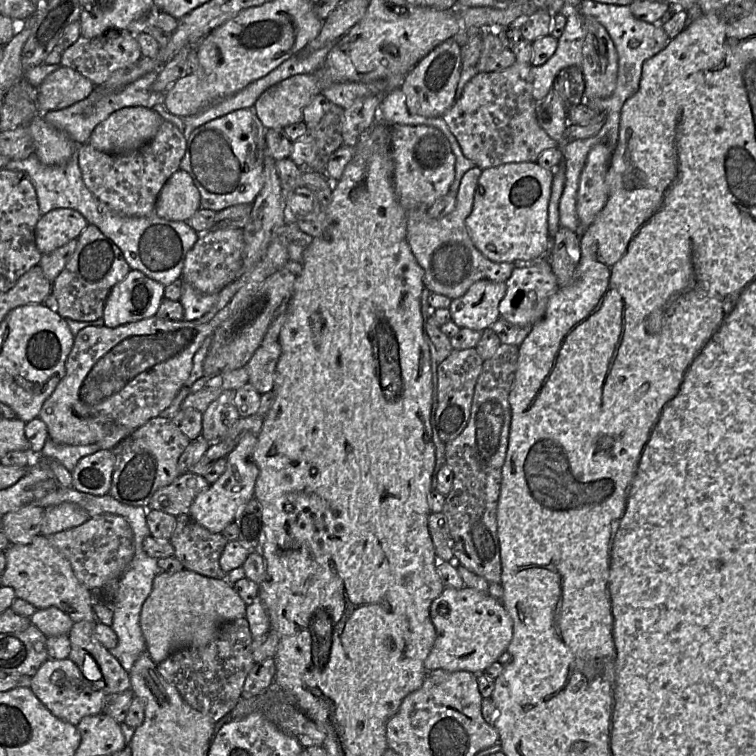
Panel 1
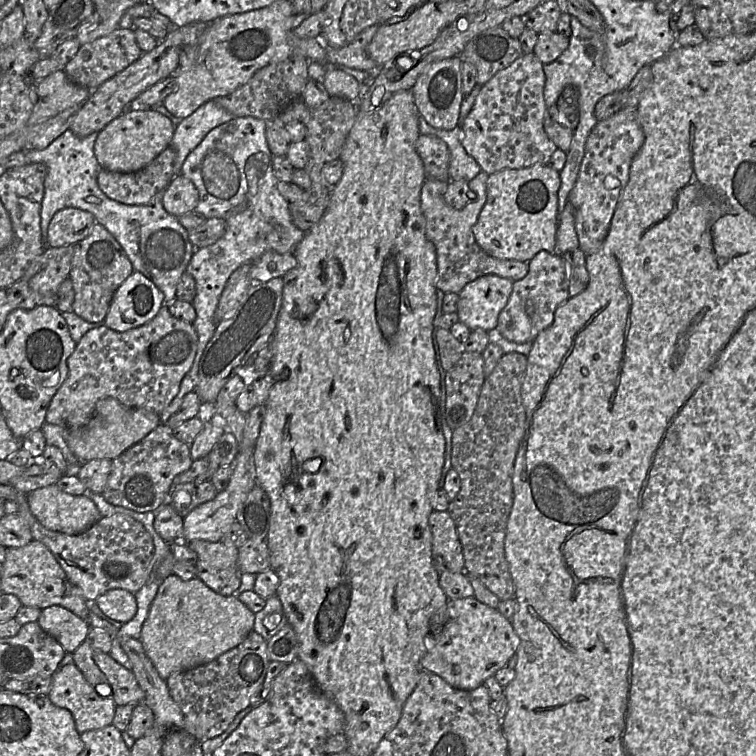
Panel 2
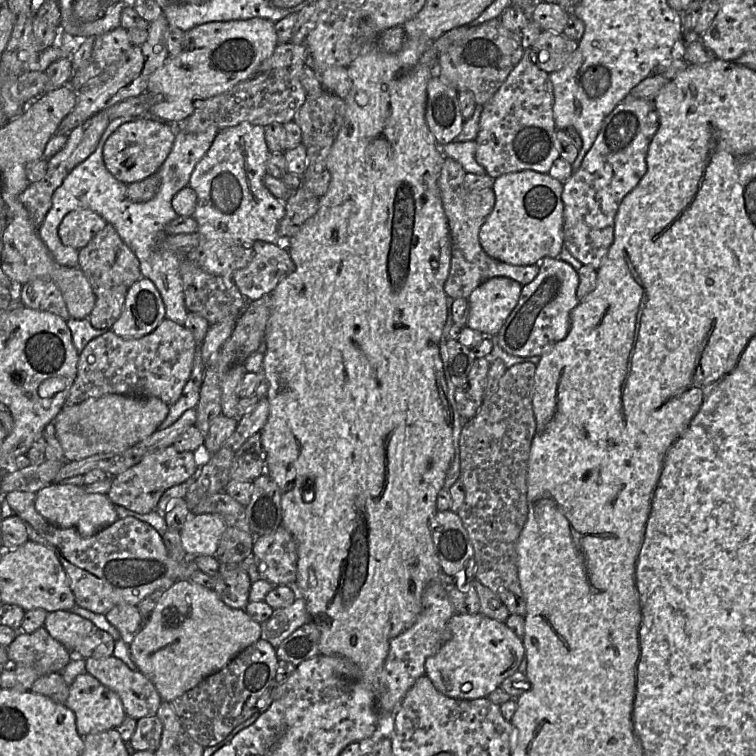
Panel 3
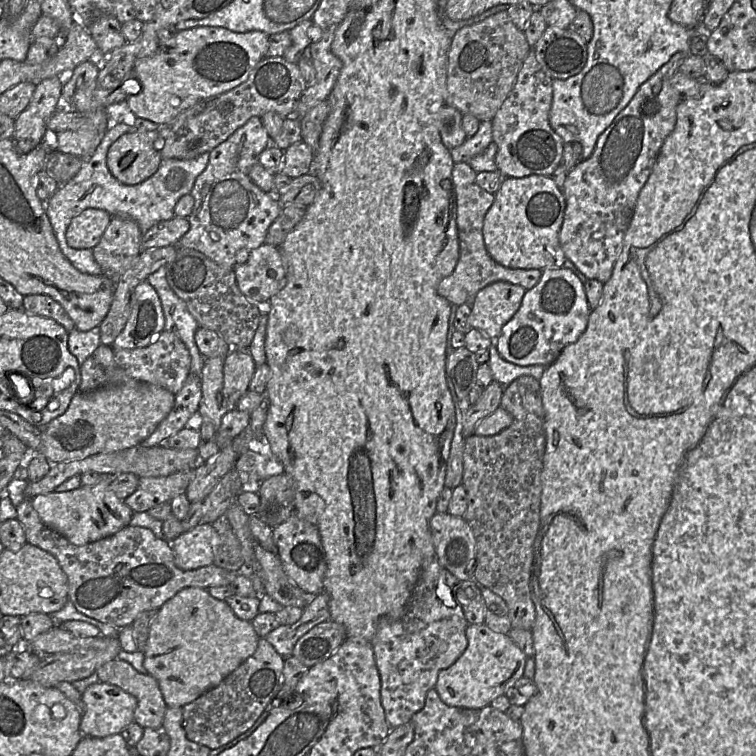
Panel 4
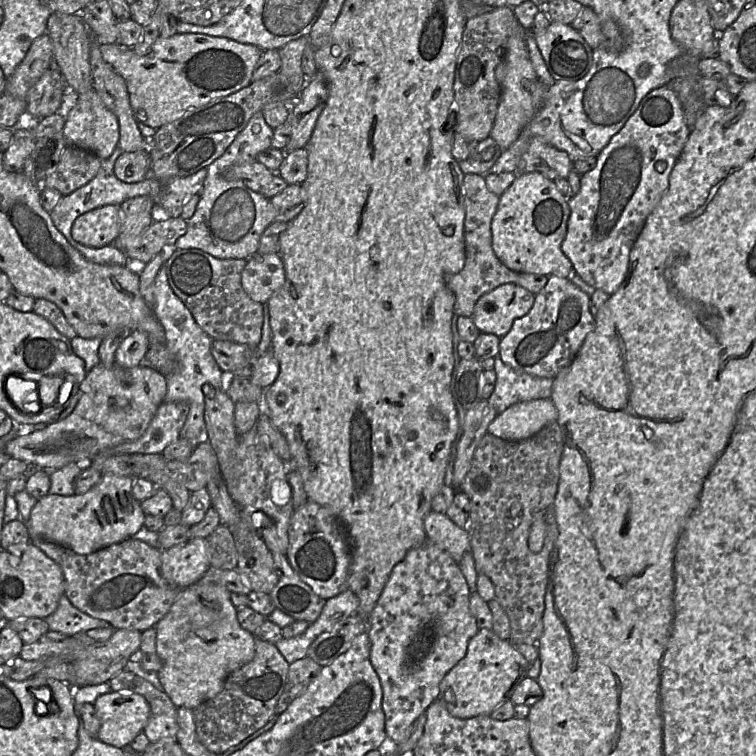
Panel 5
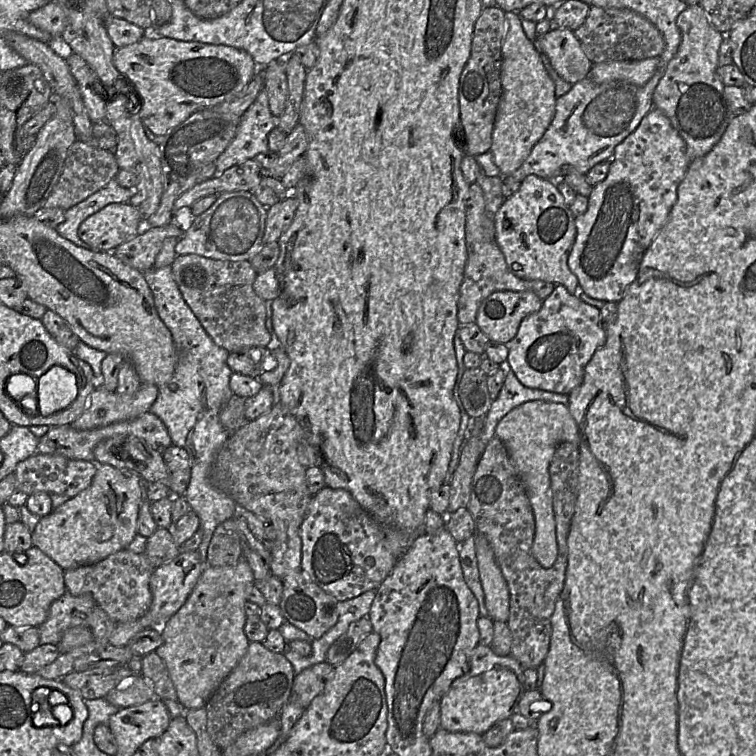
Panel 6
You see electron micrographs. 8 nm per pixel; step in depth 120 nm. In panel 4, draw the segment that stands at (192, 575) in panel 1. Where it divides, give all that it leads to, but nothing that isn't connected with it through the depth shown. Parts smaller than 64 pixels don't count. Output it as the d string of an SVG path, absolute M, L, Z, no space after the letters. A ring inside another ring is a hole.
M186 587L167 600L158 609L149 628L143 650L143 665L156 679L168 707L183 707L208 690L219 685L230 673L257 649L259 635L249 621L238 618L231 607L218 600L207 589Z

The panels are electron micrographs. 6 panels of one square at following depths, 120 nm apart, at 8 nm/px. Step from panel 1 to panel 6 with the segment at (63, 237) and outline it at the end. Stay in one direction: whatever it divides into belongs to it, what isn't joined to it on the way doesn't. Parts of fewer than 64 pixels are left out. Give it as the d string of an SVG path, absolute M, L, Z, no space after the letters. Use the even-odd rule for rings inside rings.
M112 203L86 218L77 234L92 250L113 252L141 232L139 211L129 203Z

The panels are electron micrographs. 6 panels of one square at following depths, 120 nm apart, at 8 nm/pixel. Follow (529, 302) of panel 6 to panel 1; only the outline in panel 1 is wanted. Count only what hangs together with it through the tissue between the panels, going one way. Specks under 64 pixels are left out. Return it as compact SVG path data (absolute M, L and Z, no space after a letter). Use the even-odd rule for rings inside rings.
M479 280L461 297L451 300L451 320L459 328L483 331L500 317L499 304L505 294L505 282Z

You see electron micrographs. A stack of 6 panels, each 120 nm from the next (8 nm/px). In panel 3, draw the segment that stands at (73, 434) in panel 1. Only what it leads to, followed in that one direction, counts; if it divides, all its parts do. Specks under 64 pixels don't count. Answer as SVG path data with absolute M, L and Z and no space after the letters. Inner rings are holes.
M165 318L151 333L139 339L117 336L112 330L95 337L79 353L77 375L65 405L106 394L157 397L172 406L188 381L198 344L184 325Z

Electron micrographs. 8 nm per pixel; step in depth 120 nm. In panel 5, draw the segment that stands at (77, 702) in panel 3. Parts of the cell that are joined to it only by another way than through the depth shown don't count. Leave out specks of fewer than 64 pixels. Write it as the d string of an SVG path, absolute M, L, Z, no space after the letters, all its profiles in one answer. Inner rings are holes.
M111 691L100 695L94 708L100 720L98 740L123 748L144 732L150 717L150 705L140 694Z

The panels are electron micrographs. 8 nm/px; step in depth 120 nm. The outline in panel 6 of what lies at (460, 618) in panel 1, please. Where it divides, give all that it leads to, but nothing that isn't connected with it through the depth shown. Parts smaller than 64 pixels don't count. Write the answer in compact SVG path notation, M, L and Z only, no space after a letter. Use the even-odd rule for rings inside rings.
M479 643L472 651L468 669L451 684L441 698L440 728L449 732L473 732L484 735L496 722L510 718L523 693L524 672L511 655L499 656L492 648Z

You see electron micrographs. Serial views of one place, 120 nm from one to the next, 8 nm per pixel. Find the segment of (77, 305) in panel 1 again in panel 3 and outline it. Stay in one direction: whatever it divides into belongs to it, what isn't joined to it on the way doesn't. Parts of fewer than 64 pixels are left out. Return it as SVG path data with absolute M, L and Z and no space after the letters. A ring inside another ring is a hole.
M107 224L78 251L78 268L88 279L96 298L87 319L96 329L111 330L122 313L129 288L142 277L138 258L124 243L116 229Z

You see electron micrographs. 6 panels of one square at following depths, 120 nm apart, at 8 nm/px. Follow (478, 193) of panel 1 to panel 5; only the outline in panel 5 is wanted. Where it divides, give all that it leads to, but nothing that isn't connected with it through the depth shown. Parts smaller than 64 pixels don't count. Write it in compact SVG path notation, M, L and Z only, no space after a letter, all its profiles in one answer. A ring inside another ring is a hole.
M538 172L518 174L499 196L491 221L492 249L496 257L511 271L570 278L574 268L561 251L569 214L566 197L558 192L552 180Z

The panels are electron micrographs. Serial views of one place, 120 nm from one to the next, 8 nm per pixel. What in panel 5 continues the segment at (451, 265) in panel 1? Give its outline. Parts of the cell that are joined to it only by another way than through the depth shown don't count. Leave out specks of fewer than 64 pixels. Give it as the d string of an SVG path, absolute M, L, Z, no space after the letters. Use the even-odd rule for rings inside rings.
M465 174L461 192L465 209L465 264L460 272L445 277L447 287L455 296L454 313L457 318L459 316L472 317L478 299L503 284L516 284L534 295L540 292L549 277L511 271L499 261L492 249L491 221L497 210L499 197L488 190L484 176Z

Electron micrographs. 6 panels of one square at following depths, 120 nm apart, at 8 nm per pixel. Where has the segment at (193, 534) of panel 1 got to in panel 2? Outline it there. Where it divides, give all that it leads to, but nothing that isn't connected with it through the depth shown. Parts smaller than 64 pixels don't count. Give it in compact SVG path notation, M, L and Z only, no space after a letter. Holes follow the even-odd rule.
M193 540L186 544L198 557L194 565L197 578L202 580L209 588L220 595L236 595L241 584L242 574L237 565L238 548L227 546L222 541L208 542L205 540Z

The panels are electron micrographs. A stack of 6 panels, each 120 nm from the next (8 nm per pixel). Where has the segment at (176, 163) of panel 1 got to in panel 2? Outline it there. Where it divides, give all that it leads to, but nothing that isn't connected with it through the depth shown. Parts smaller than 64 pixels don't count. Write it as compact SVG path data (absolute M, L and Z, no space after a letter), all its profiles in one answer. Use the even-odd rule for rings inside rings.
M169 146L137 172L119 173L101 169L97 183L111 200L125 205L146 205L176 176L175 160L176 152Z

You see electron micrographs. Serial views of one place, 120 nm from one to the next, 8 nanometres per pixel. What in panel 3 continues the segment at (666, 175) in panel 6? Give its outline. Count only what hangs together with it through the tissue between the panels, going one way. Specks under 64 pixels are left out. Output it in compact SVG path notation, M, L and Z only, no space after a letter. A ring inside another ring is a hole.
M628 95L603 120L580 167L563 183L563 245L582 265L597 270L607 255L619 205L646 173L648 146L658 127L653 101Z

